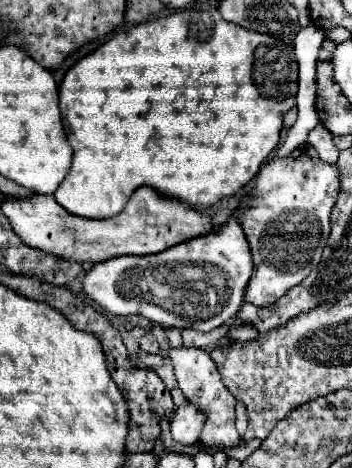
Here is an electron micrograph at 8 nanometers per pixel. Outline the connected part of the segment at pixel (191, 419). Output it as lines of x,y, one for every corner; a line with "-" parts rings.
191,402
179,406
171,416
171,436
175,442
191,446
199,440
203,426
203,412
191,406

